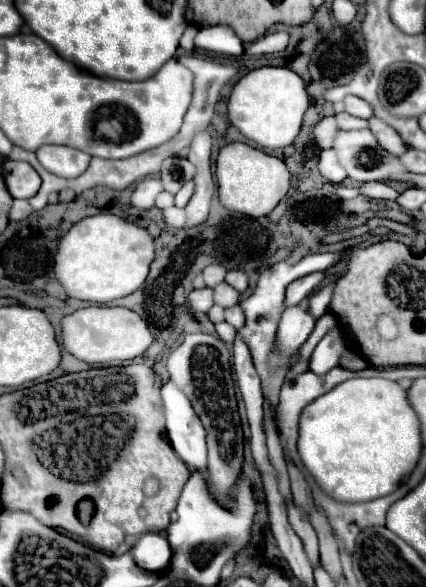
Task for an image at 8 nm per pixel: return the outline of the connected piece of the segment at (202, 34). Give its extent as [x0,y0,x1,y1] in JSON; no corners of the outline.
[195,25,243,57]

